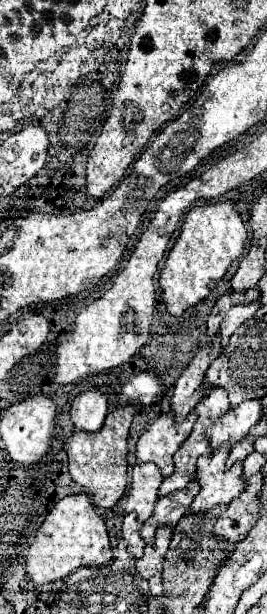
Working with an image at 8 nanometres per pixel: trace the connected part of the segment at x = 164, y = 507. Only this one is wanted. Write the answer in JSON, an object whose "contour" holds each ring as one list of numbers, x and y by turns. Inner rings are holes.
{"contour":[[191,479,191,483,183,491,175,491,173,495,159,497,155,503,155,513,151,515,151,519,147,519,143,523,141,537,147,543,153,543,153,535,155,535,157,527,161,527,161,525,175,527,179,523,179,519,187,513,187,507,191,507,191,501,195,499,197,493,199,493,199,483,195,483,195,479]]}

